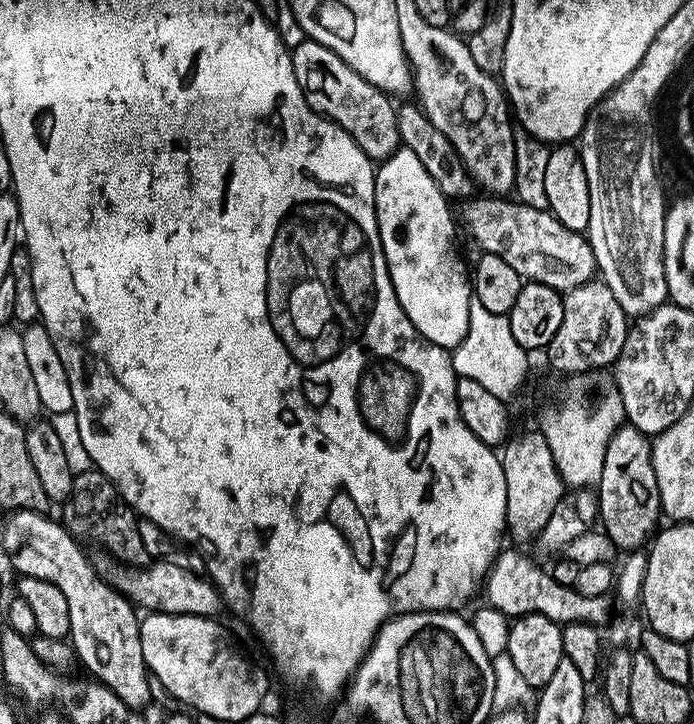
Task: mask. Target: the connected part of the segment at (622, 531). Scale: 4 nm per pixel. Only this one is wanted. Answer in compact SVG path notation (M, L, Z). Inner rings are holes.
M625 423L623 427L613 431L606 446L600 481L594 488L596 511L599 527L613 549L638 550L649 543L657 527L658 501L652 477L652 445L649 437L633 424Z

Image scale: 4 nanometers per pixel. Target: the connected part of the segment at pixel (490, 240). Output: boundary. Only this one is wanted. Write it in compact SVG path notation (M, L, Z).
M468 198L463 201L464 209L458 216L464 219L462 228L472 235L474 243L480 247L481 253L489 252L498 254L498 258L506 258L509 266L514 266L518 274L528 282L533 284L545 284L555 288L557 292L563 294L571 288L577 288L588 283L597 275L596 259L592 253L592 248L588 244L587 235L567 229L548 210L526 206L515 198L484 198L488 200L472 200Z

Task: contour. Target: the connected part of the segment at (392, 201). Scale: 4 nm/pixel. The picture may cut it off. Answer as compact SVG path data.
M401 146L394 154L379 161L374 182L374 206L382 254L386 258L394 294L417 336L429 340L434 346L451 350L459 346L466 336L474 293L469 265L468 268L464 265L464 260L452 241L456 236L456 228L458 232L458 226L452 222L454 214L448 210L448 204L449 197L444 196L442 190L438 190L438 182L434 182L430 174L426 174L426 168L414 155L414 150Z

